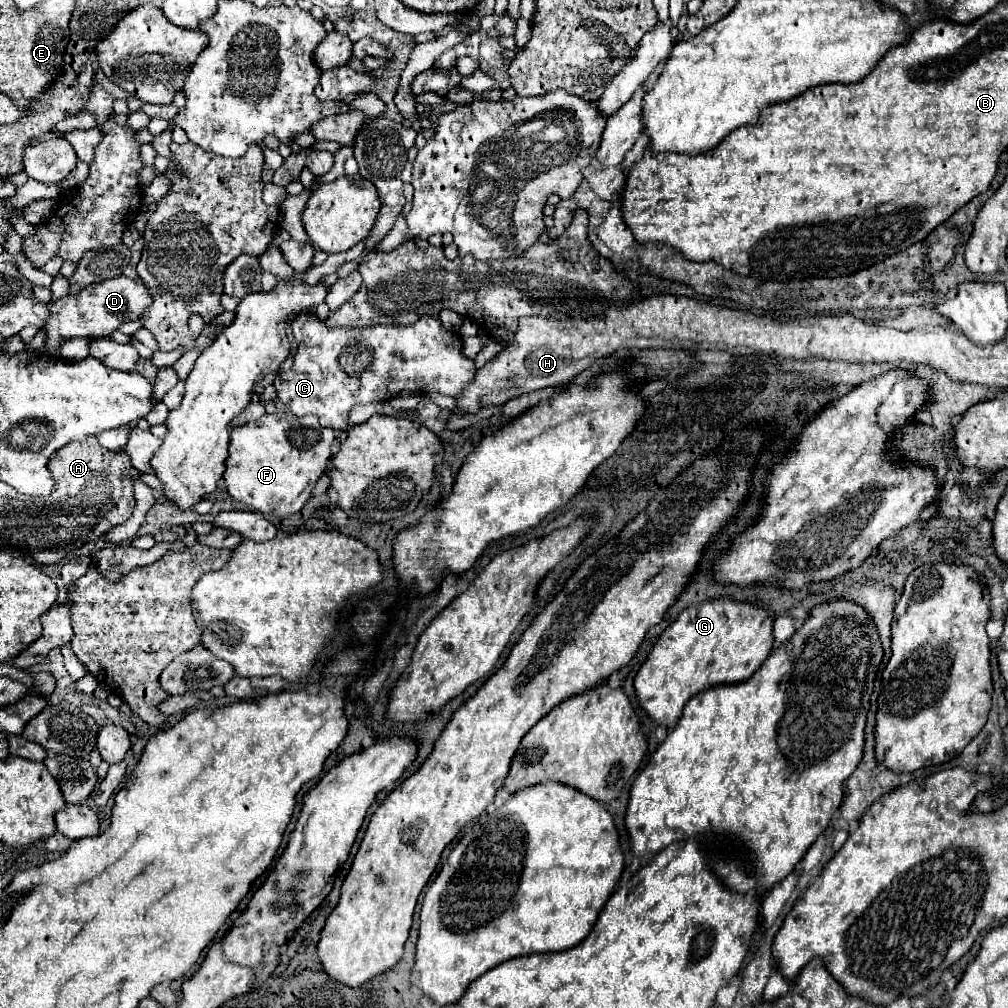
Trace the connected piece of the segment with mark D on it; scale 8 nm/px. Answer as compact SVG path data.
M117 276L111 280L89 284L77 296L67 294L59 300L49 302L51 316L45 324L45 348L59 350L63 342L77 336L83 336L89 340L111 336L121 324L139 320L143 308L147 308L149 304L151 304L151 296L139 278L131 280L125 276Z

